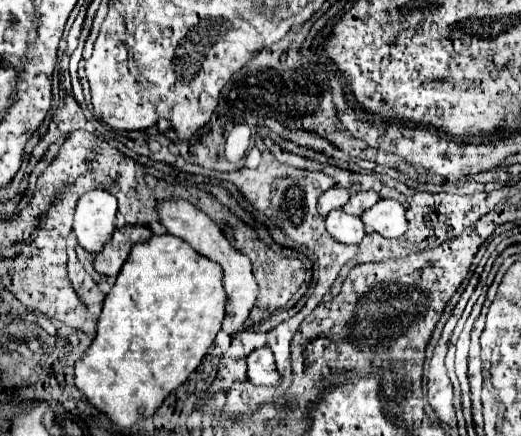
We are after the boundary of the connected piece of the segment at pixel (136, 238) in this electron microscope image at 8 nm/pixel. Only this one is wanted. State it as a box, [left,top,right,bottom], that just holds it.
[94,225,152,277]

